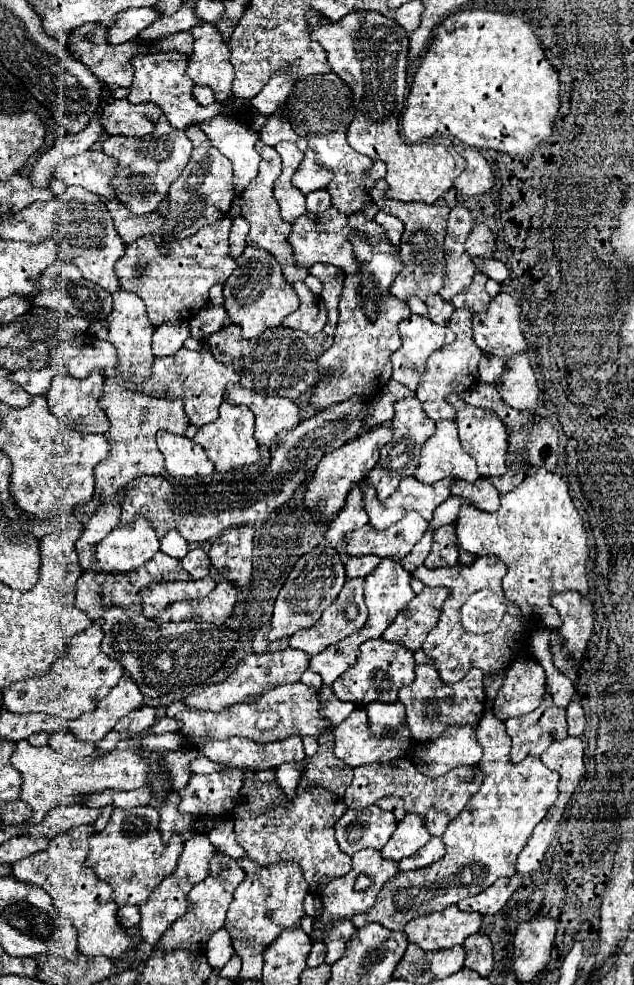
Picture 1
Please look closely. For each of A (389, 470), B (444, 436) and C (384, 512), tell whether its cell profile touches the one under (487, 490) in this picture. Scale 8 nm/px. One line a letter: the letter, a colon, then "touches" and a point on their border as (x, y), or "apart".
A: apart
B: touches (469, 481)
C: touches (451, 486)

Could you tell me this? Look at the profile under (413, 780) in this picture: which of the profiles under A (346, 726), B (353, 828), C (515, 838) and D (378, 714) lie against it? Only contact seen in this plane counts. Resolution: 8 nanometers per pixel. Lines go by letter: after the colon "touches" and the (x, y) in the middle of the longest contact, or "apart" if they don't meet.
A: touches (380, 762)
B: touches (361, 808)
C: touches (468, 800)
D: apart

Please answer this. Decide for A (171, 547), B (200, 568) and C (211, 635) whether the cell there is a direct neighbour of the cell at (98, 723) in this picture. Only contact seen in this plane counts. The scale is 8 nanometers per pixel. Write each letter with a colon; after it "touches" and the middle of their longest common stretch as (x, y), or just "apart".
A: apart
B: apart
C: touches (135, 683)

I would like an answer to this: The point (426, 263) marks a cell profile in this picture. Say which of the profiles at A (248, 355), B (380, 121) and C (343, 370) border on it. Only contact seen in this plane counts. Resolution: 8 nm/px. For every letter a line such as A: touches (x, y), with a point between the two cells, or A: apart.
A: apart
B: touches (402, 200)
C: touches (395, 278)

